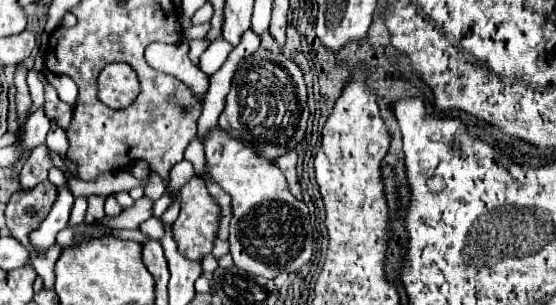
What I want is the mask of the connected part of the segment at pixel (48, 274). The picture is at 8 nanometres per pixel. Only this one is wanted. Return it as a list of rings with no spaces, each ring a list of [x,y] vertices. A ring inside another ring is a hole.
[[[54,245],[54,249],[50,249],[50,251],[42,253],[42,255],[36,255],[36,253],[34,253],[34,261],[30,261],[30,263],[32,263],[32,267],[36,269],[36,273],[42,277],[44,289],[54,289],[54,269],[52,269],[52,267],[54,267],[58,255],[60,255],[65,248],[66,247],[60,247],[60,245]]]

